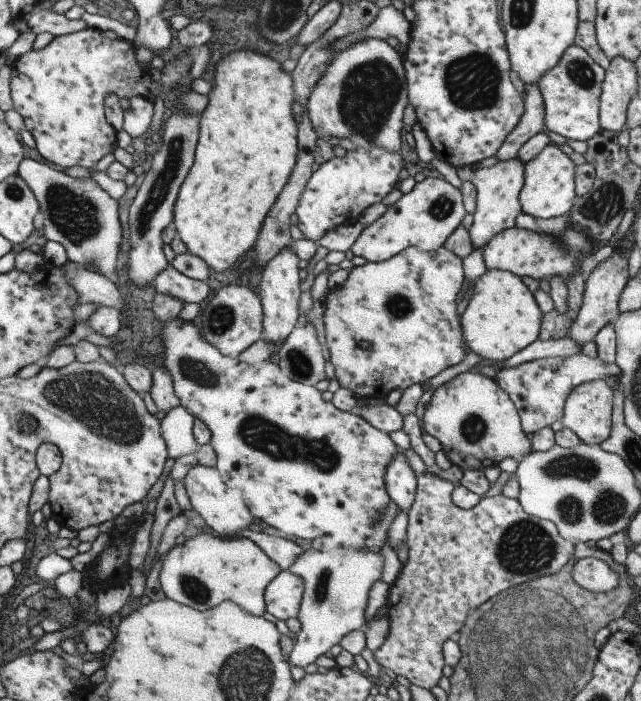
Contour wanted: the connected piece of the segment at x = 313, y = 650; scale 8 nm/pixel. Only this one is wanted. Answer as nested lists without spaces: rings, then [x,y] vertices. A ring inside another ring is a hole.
[[[362,547],[357,552],[350,552],[341,556],[342,550],[337,549],[328,552],[320,552],[314,549],[308,550],[291,564],[288,571],[301,576],[305,581],[305,591],[301,602],[301,609],[297,619],[301,622],[300,632],[294,637],[295,643],[288,656],[289,663],[304,668],[325,652],[328,652],[334,644],[339,642],[349,632],[362,629],[366,624],[366,604],[369,599],[370,587],[381,578],[383,556],[380,553],[371,552]]]

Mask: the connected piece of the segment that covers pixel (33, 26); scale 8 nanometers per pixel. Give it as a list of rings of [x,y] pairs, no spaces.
[[[50,9],[34,10],[27,16],[27,24],[35,35],[45,32],[54,34],[54,37],[71,35],[89,28],[83,20],[70,20],[66,15],[56,14]]]

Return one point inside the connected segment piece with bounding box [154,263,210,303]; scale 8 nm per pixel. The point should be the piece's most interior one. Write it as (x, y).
(170, 281)

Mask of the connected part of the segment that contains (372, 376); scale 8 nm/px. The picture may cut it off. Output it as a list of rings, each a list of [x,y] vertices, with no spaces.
[[[444,246],[435,251],[421,251],[416,247],[408,247],[392,256],[385,261],[370,262],[368,261],[361,267],[354,267],[349,272],[347,280],[344,284],[332,288],[324,298],[326,310],[324,313],[324,330],[326,345],[325,348],[330,352],[330,359],[336,369],[336,379],[341,387],[350,389],[358,398],[368,396],[370,398],[385,398],[385,396],[393,390],[404,390],[412,384],[423,384],[432,377],[440,374],[445,368],[457,365],[467,355],[462,348],[463,332],[461,329],[461,320],[456,316],[456,298],[458,292],[462,288],[464,282],[464,270],[462,268],[461,258],[458,258],[453,252],[450,252]]]

